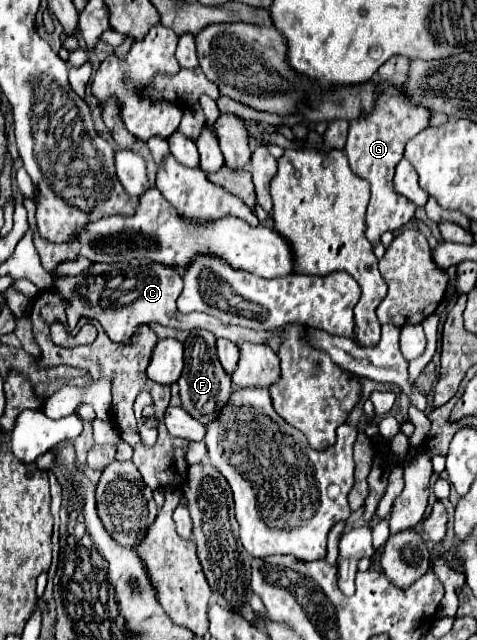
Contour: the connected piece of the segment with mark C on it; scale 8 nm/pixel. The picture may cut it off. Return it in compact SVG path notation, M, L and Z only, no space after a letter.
M131 259L129 263L95 263L87 271L83 271L77 277L59 277L53 283L53 289L69 301L67 307L67 321L69 327L75 327L79 317L97 319L105 333L115 341L125 341L133 335L135 327L141 323L157 321L165 327L175 329L211 329L217 337L225 337L237 345L241 343L267 343L271 337L281 337L283 327L277 327L273 331L251 331L243 327L231 327L223 325L219 319L202 312L191 314L179 313L175 301L183 289L183 281L179 277L179 271L175 265L163 265L157 261L143 261L143 259Z

